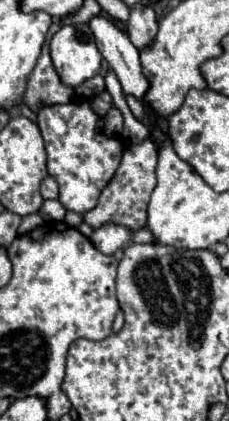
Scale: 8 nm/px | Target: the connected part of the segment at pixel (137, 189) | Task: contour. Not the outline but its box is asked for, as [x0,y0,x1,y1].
[84,139,158,231]

